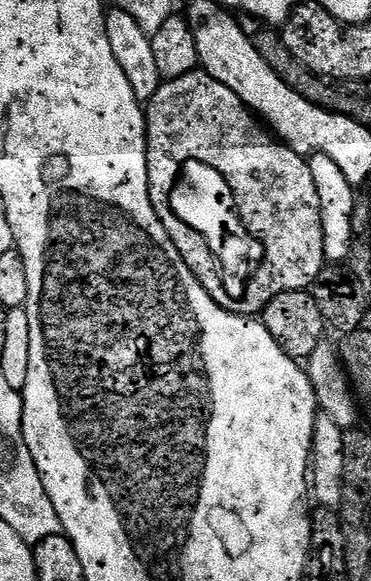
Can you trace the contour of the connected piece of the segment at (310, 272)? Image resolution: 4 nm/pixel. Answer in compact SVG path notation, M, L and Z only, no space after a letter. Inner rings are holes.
M193 74L191 76L183 76L182 78L163 81L159 86L161 88L153 94L152 101L150 101L149 104L147 101L146 104L146 119L148 121L148 193L150 194L150 202L154 206L158 218L164 223L166 234L170 234L170 238L174 242L178 254L182 254L182 262L186 262L189 273L195 276L196 282L200 283L205 292L210 294L213 305L216 304L222 306L227 312L233 312L241 307L237 298L231 296L231 293L228 291L225 276L229 276L230 274L226 271L226 264L215 257L211 250L210 242L204 242L204 240L198 238L194 232L190 232L184 224L180 224L180 222L176 220L174 215L174 202L172 202L174 190L178 190L178 188L192 188L192 186L194 186L194 188L202 188L200 176L196 176L196 166L200 164L200 166L212 170L214 174L218 174L218 176L222 178L222 182L226 182L228 188L230 188L230 198L234 198L234 200L232 200L232 210L228 210L228 212L236 218L238 230L230 230L228 236L230 236L230 238L236 238L236 240L242 240L242 244L244 244L244 256L242 256L242 260L240 260L240 273L238 274L242 274L242 278L246 278L246 274L250 274L250 270L257 270L258 281L260 280L259 303L261 305L266 305L269 304L274 297L277 297L278 294L307 291L308 289L311 289L318 278L318 274L326 266L327 260L325 258L325 242L323 241L322 234L322 214L320 213L320 203L318 202L318 190L314 186L314 174L310 174L308 160L297 154L297 152L295 152L293 148L288 147L288 145L281 144L279 139L277 139L277 137L273 135L259 119L257 119L252 109L245 106L242 102L242 98L238 98L238 94L234 94L234 90L230 90L230 86L222 86L222 82L218 82L213 76L207 74ZM252 172L256 172L256 214L262 212L262 214L260 214L260 216L262 216L260 220L266 220L264 239L266 240L266 244L268 244L268 260L266 260L266 264L263 264L258 269L255 268L253 264L248 264L248 260L252 260L252 196L248 196L248 188L252 188Z

